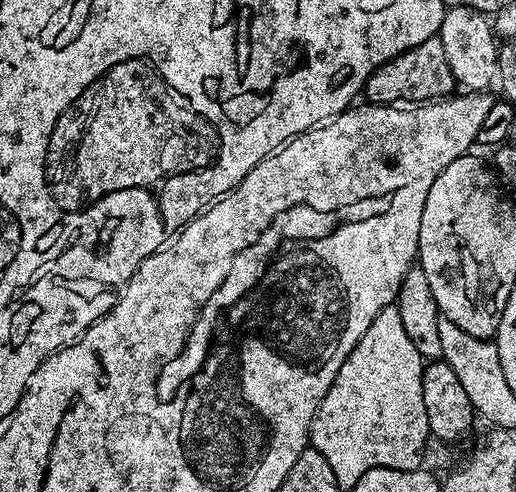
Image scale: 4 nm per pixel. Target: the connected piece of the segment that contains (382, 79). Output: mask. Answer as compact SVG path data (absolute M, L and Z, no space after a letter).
M435 36L426 39L426 43L418 43L418 47L410 47L394 59L378 66L368 76L368 82L364 84L362 93L373 105L427 103L449 96L457 85L455 78L451 75L450 67L447 66L440 40Z

